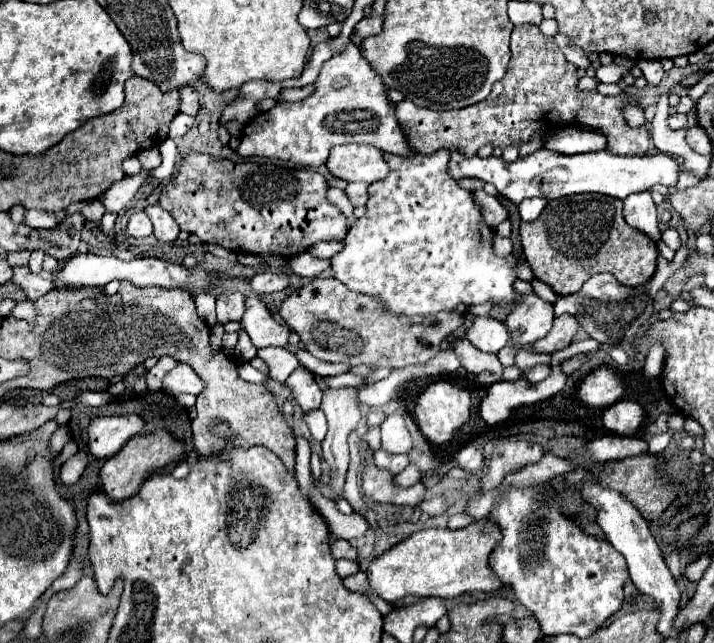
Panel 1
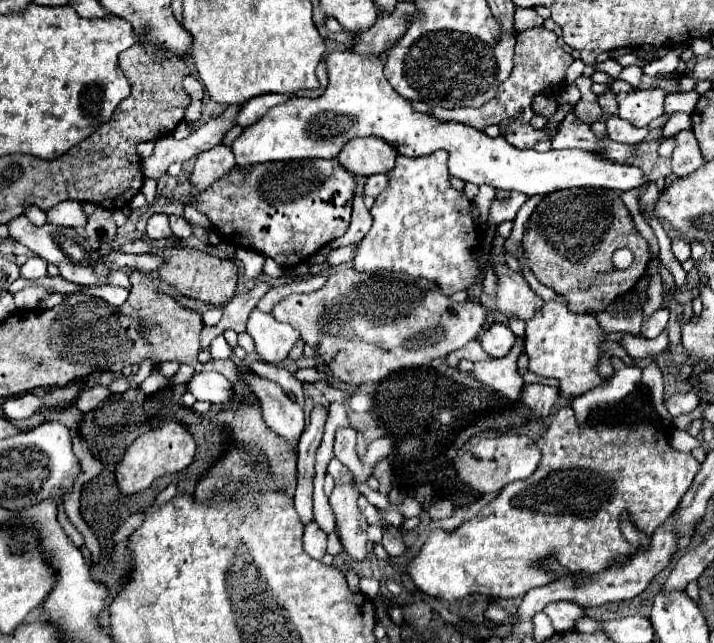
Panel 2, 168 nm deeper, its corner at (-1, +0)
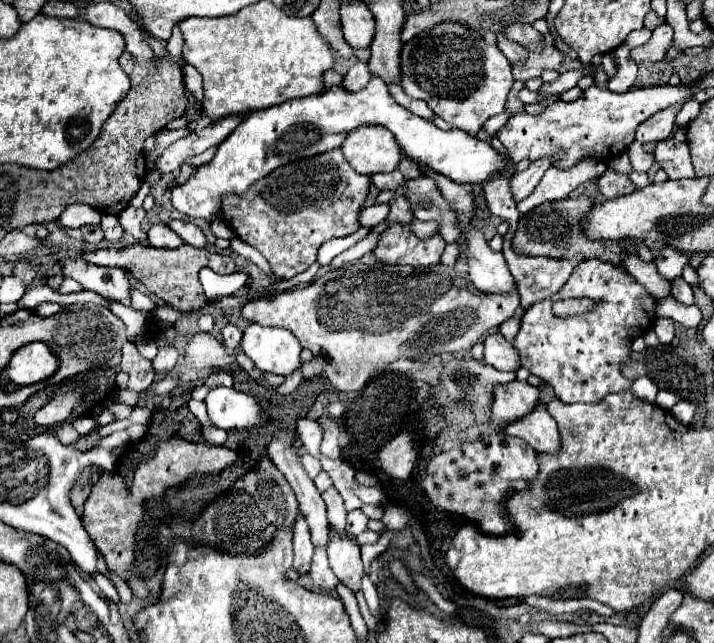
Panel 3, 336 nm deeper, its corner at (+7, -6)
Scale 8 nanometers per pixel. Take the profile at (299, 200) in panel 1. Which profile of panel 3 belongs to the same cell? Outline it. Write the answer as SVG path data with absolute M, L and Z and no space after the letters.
M340 148L310 156L276 168L264 180L258 180L244 196L224 196L222 218L250 246L264 254L278 278L292 278L316 262L318 248L334 236L350 236L360 228L358 214L370 192L370 176L358 174L344 158Z

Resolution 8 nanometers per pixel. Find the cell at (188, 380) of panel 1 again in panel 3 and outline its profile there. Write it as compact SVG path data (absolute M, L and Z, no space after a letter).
M216 386L206 398L208 418L214 428L250 430L264 422L264 410L256 398L234 388Z

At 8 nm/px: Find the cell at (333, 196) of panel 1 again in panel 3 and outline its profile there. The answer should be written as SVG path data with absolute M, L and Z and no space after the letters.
M374 204L370 208L364 208L360 212L360 224L362 226L378 226L380 222L384 222L388 218L388 204Z

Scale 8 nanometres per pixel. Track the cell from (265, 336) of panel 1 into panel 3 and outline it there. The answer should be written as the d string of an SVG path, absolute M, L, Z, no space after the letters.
M250 324L244 330L242 350L260 372L288 376L302 366L302 346L296 336L284 328Z

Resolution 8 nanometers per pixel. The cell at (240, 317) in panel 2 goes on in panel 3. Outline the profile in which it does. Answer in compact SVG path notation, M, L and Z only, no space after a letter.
M226 326L222 330L222 336L224 336L224 346L230 350L236 350L242 340L242 330L238 326Z

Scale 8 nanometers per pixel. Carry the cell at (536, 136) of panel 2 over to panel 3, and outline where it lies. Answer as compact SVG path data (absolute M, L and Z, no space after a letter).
M698 82L680 84L680 86L652 86L628 90L624 94L616 94L608 88L598 88L592 84L582 92L582 96L574 102L550 102L542 114L534 116L526 110L514 114L506 126L496 132L496 138L504 144L510 158L518 164L520 160L540 160L548 158L554 168L572 168L584 158L616 158L626 152L634 142L634 130L640 122L650 118L652 114L682 102L690 90L694 90Z

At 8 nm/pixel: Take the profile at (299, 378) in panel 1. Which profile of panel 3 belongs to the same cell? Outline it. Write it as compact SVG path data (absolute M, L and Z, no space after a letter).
M300 514L294 524L294 570L298 574L308 574L310 572L310 562L312 562L314 546L310 542L310 532L304 516Z

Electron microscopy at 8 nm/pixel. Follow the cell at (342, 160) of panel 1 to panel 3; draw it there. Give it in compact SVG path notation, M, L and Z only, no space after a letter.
M364 124L352 130L342 144L342 152L352 168L366 176L392 172L402 158L392 132L378 124Z

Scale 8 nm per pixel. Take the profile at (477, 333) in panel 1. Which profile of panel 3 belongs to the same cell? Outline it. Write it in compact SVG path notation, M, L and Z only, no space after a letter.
M496 332L484 338L484 362L496 370L518 372L520 354L500 332Z

